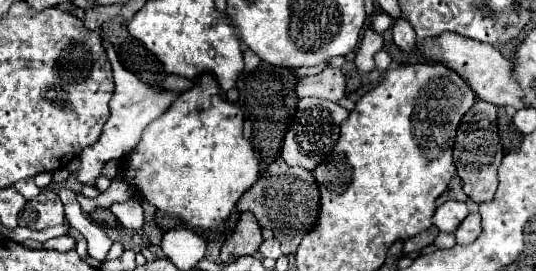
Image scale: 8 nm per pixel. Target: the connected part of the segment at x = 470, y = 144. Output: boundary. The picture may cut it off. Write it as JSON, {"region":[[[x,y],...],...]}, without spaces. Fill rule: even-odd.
{"region":[[[475,101],[475,105],[465,113],[457,127],[457,137],[453,145],[453,161],[463,183],[463,191],[475,203],[491,201],[497,191],[497,167],[503,159],[503,147],[497,133],[497,107],[485,101]]]}

